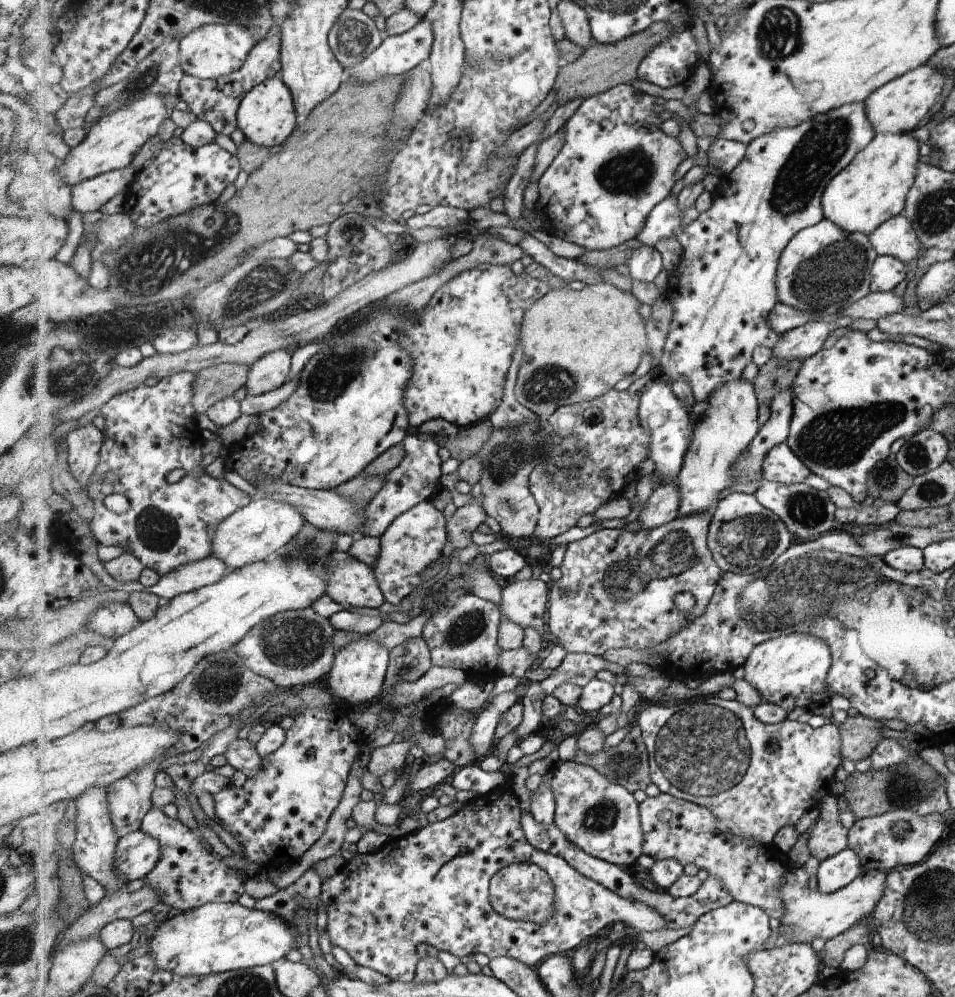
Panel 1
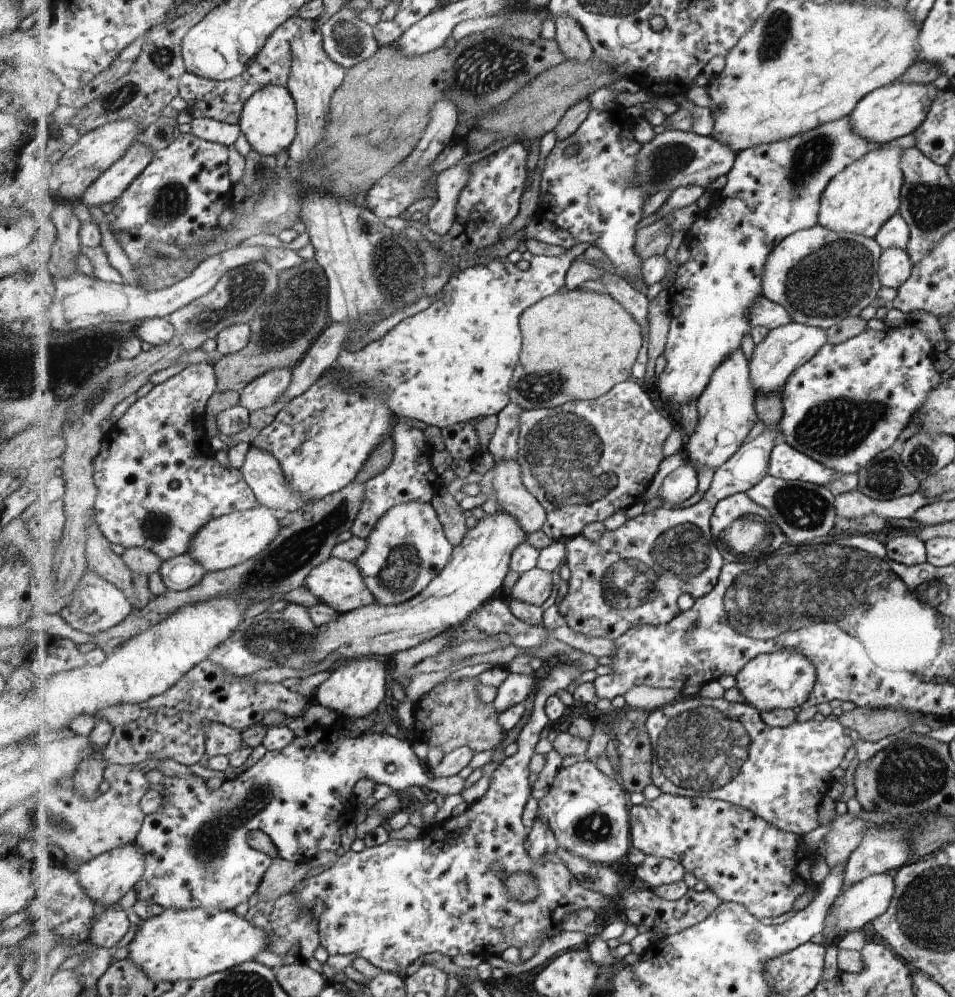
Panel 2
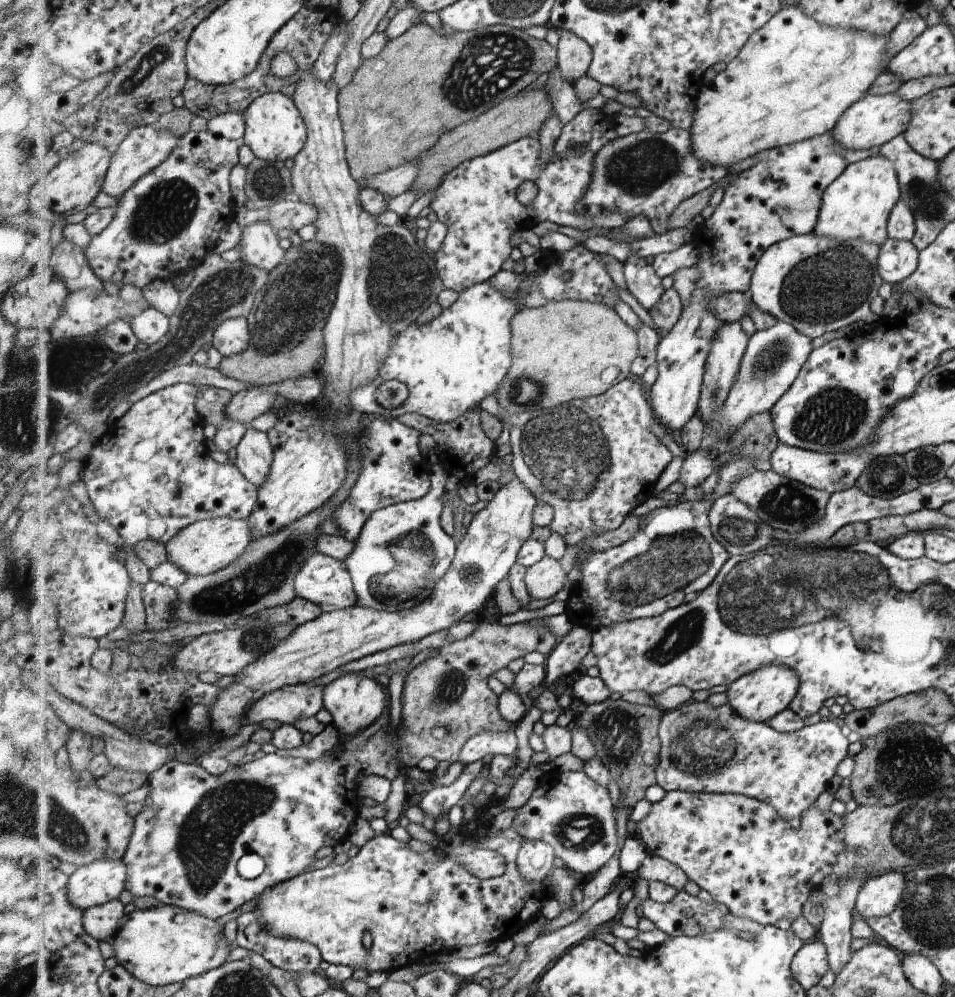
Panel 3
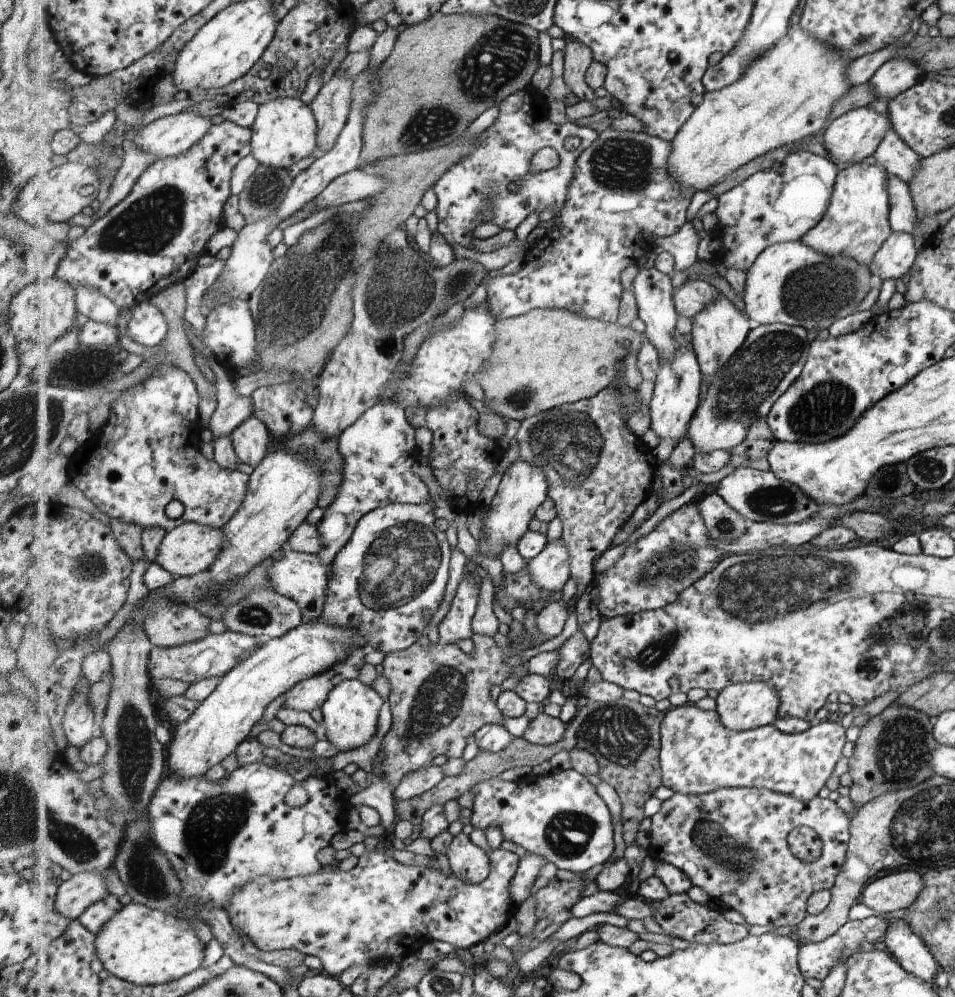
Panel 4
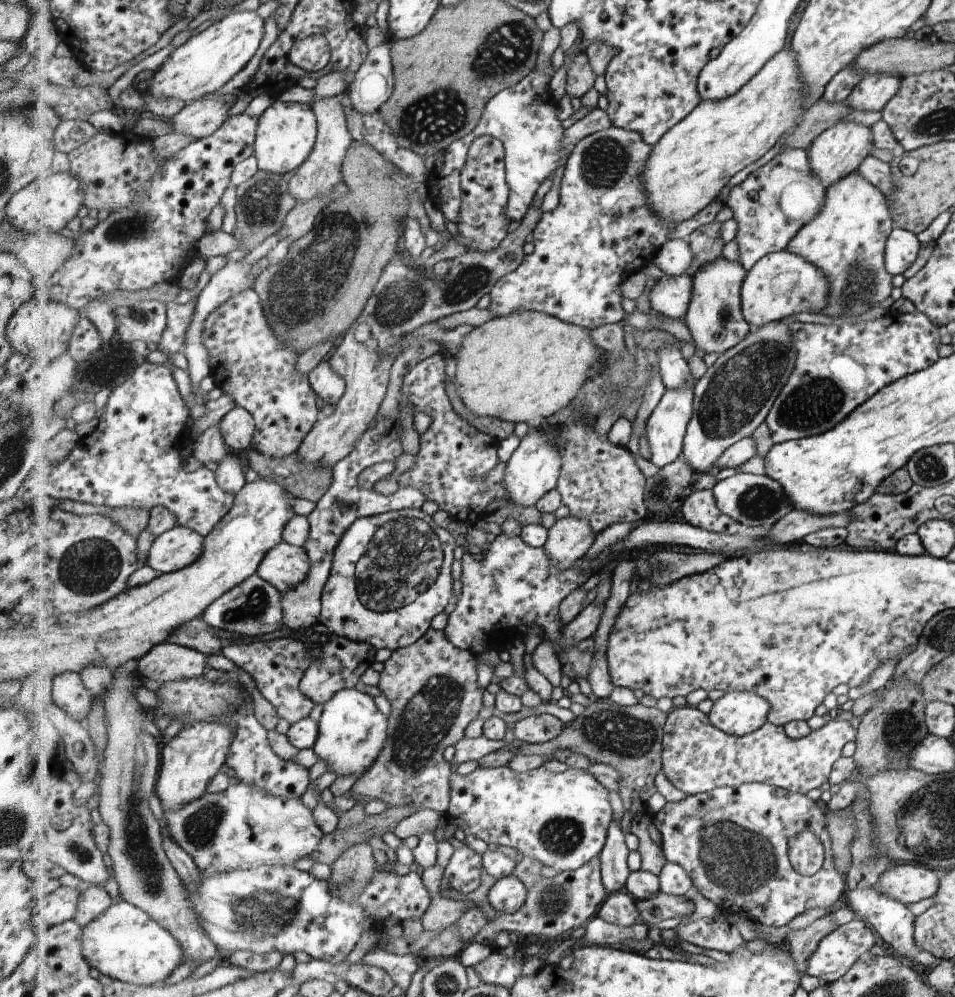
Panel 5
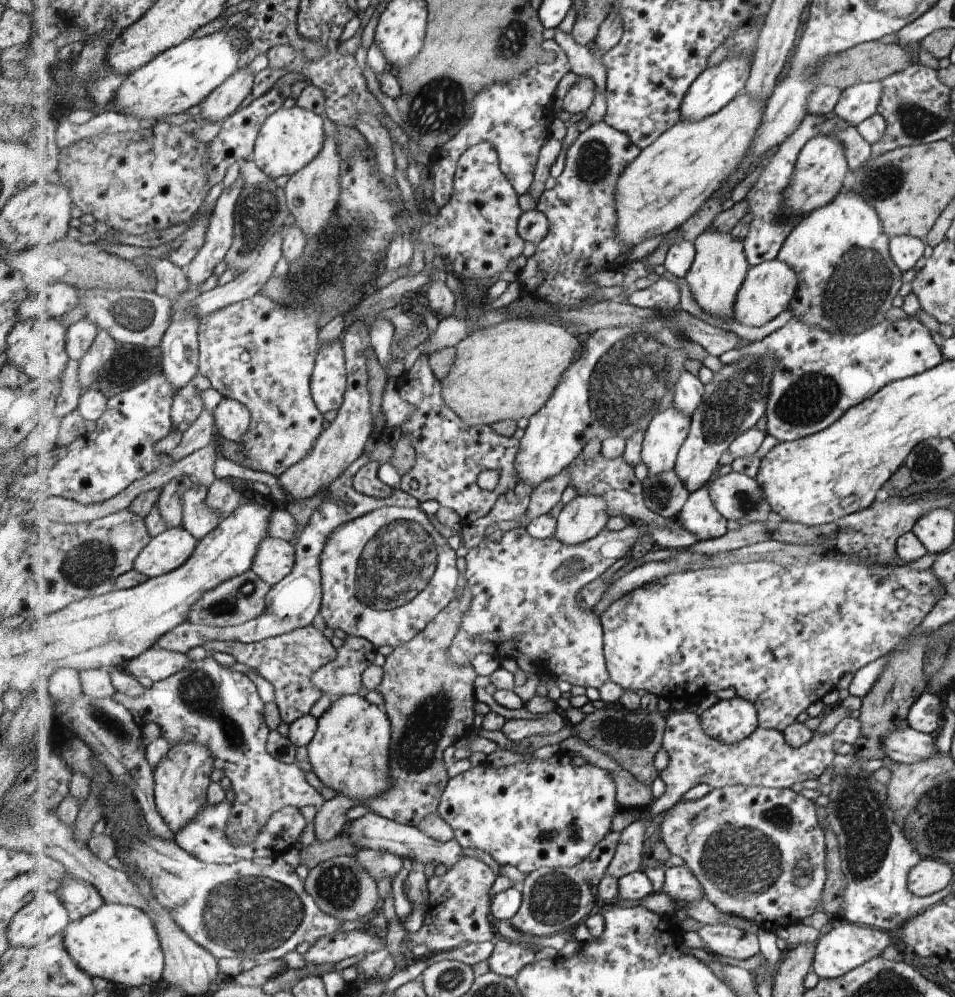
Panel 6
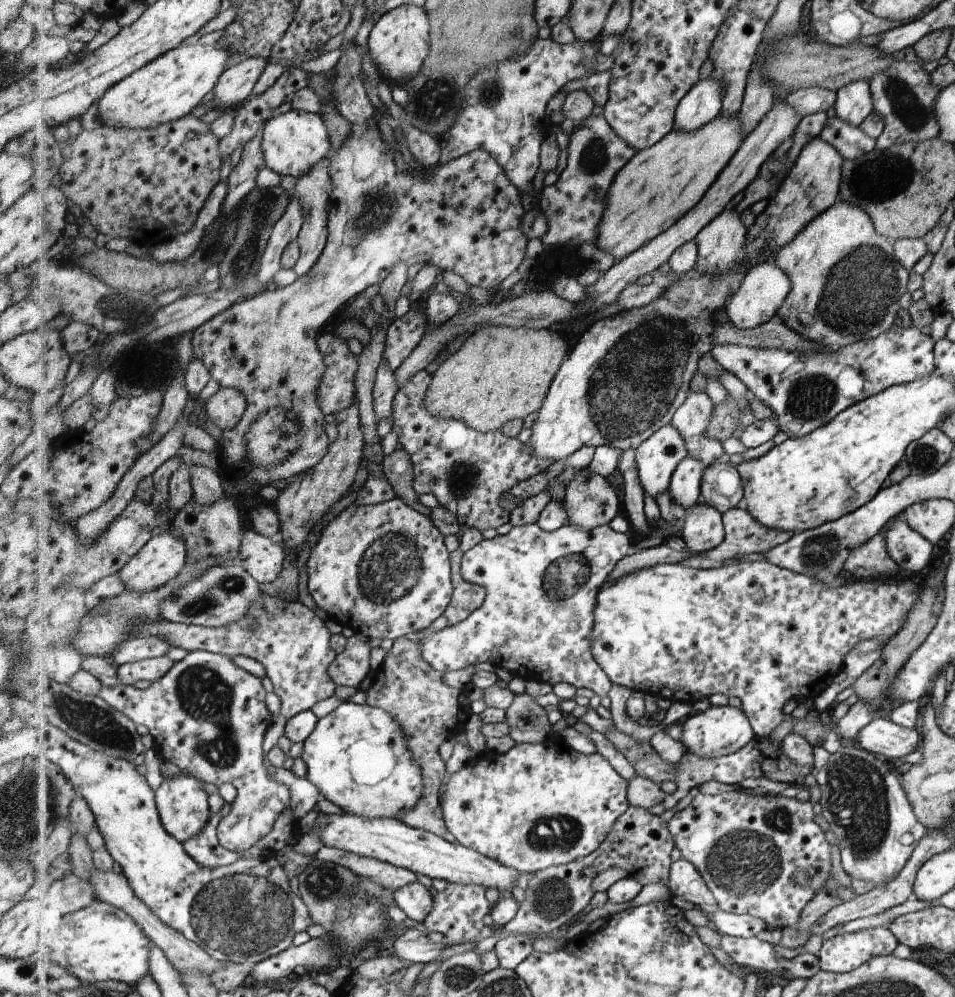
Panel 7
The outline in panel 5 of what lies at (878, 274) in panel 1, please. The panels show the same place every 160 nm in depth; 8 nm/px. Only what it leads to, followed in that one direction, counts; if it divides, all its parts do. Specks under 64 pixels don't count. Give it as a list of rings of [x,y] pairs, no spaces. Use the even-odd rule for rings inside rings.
[[[893,227],[884,247],[884,264],[892,275],[903,274],[917,256],[919,242],[912,232]]]

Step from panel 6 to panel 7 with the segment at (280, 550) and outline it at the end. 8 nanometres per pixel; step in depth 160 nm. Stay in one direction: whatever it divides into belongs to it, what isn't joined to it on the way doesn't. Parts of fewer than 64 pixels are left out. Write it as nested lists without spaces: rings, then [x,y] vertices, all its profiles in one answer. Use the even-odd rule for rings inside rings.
[[[250,529],[244,534],[239,561],[261,584],[275,582],[283,572],[284,549],[279,539]]]

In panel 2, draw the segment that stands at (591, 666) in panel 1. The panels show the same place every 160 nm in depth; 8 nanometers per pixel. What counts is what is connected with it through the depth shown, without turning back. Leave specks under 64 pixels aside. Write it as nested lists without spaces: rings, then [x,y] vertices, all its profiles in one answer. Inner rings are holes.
[[[563,658],[563,663],[555,667],[539,684],[533,716],[519,736],[519,752],[515,756],[506,756],[492,774],[485,795],[468,806],[460,816],[449,817],[432,825],[416,840],[389,840],[386,844],[365,848],[359,853],[348,851],[331,868],[298,885],[295,898],[301,900],[301,904],[309,908],[319,922],[320,942],[328,955],[355,954],[373,966],[395,974],[395,971],[408,969],[417,958],[432,952],[441,953],[450,959],[459,954],[473,954],[484,959],[492,955],[501,956],[510,946],[520,950],[528,942],[540,940],[543,943],[544,939],[556,936],[567,925],[571,925],[574,914],[580,908],[593,910],[598,921],[604,918],[605,910],[613,899],[609,899],[603,892],[591,891],[589,886],[579,882],[563,861],[535,862],[523,848],[529,836],[521,816],[523,810],[526,810],[525,804],[532,797],[530,763],[541,740],[541,732],[551,722],[545,712],[547,700],[557,690],[566,689],[583,672],[585,671],[579,670],[577,660]],[[495,862],[501,864],[501,872],[493,870]],[[515,872],[531,872],[537,876],[541,894],[534,903],[521,905],[517,900],[511,900],[507,894],[505,880]]]

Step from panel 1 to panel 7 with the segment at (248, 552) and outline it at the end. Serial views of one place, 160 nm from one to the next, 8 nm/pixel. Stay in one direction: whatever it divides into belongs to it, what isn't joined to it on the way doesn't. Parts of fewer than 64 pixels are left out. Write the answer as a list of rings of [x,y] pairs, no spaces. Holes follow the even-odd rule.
[[[164,526],[119,572],[126,588],[140,593],[157,590],[176,579],[188,564],[188,546],[177,535],[171,534]]]

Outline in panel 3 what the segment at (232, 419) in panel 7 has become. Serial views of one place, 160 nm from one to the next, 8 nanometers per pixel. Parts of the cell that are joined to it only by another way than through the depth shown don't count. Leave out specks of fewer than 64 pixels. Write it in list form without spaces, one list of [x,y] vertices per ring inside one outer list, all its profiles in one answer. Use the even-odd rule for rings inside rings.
[[[248,428],[236,448],[236,465],[258,488],[266,482],[275,458],[272,442],[267,432]]]

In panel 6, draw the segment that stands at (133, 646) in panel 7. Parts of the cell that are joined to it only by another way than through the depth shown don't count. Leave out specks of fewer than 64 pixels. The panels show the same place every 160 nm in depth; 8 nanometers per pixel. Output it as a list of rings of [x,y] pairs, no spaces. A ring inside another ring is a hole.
[[[367,451],[358,458],[331,486],[330,491],[332,497],[328,501],[323,502],[310,517],[308,524],[302,530],[296,547],[296,563],[293,570],[281,582],[271,587],[267,595],[266,613],[258,616],[255,620],[246,622],[245,624],[232,627],[214,627],[207,625],[198,625],[185,621],[176,626],[172,631],[165,633],[157,641],[157,646],[165,650],[178,653],[188,653],[191,649],[197,647],[197,640],[201,640],[203,644],[215,641],[240,642],[240,643],[258,643],[268,638],[275,638],[279,635],[290,633],[291,631],[305,628],[313,624],[313,620],[320,613],[323,602],[323,581],[320,569],[320,556],[325,543],[328,542],[330,534],[342,524],[355,520],[364,514],[373,512],[383,507],[405,507],[419,508],[420,500],[413,495],[395,496],[395,502],[381,502],[379,497],[364,495],[357,492],[354,487],[355,475],[369,463],[367,459]],[[352,503],[351,510],[346,513],[343,504]]]

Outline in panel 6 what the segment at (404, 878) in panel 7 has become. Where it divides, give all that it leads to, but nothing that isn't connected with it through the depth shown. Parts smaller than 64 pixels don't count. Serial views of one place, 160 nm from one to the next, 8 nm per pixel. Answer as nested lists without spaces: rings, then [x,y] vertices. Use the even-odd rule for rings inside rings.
[[[361,849],[352,856],[377,882],[383,878],[392,881],[403,870],[403,859],[393,853]]]

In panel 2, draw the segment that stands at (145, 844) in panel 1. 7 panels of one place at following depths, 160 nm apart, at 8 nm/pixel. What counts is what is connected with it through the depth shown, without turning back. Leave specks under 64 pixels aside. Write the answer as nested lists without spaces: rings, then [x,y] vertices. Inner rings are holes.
[[[127,844],[91,859],[90,862],[78,865],[76,871],[81,880],[81,888],[85,888],[85,894],[93,900],[93,903],[115,905],[131,888],[139,884],[146,868],[145,850],[139,850],[137,844]]]

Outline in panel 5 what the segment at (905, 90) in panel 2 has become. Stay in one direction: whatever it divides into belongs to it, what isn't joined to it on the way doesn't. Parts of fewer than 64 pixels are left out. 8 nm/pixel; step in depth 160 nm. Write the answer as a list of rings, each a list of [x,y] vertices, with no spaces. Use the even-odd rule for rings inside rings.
[[[840,121],[835,126],[822,132],[809,147],[809,162],[816,177],[826,186],[827,190],[846,176],[857,172],[860,164],[873,150],[874,140],[872,130],[867,126],[853,122]]]

